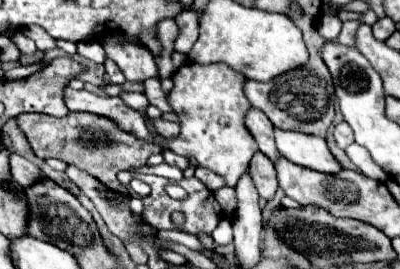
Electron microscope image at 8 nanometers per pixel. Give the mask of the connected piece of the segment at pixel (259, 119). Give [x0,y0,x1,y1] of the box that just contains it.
[245,108,281,162]

